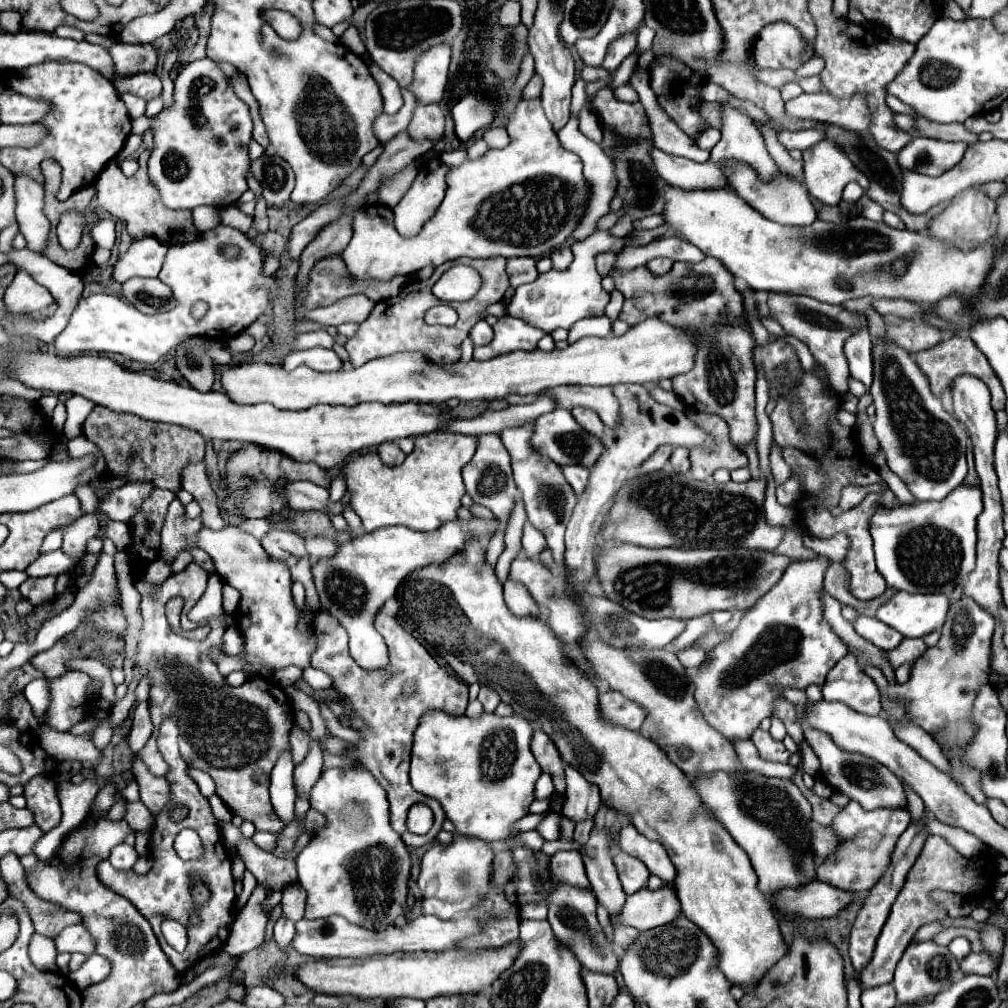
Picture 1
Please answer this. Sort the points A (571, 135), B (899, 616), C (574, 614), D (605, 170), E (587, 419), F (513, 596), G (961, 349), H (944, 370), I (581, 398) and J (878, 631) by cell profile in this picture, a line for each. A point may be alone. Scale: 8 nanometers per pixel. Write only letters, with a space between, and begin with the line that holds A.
A D
B
C
E
F
G H
I
J

